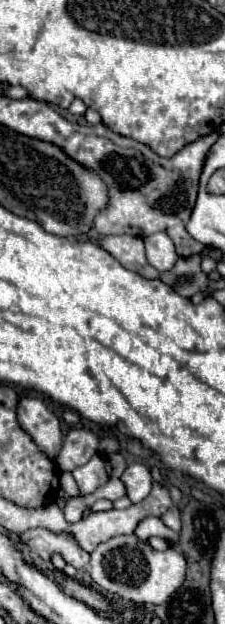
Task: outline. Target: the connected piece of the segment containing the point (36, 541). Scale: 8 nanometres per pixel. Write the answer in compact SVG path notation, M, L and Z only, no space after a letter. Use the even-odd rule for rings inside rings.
M27 529L19 535L19 541L35 551L41 559L51 559L53 553L61 553L63 559L75 569L89 567L89 553L79 549L79 545L69 535L55 535L47 529Z

